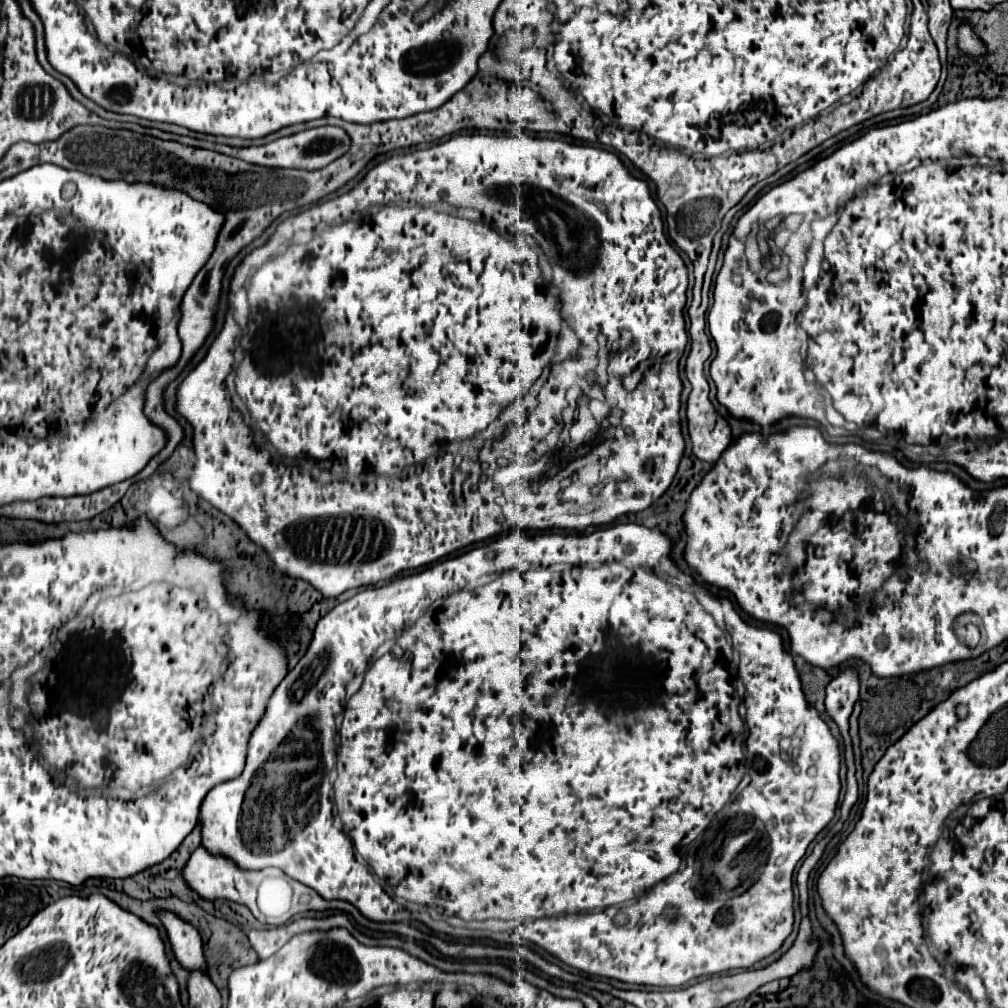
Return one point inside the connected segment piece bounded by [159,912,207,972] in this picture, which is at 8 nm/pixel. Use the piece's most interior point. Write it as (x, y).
(185, 940)

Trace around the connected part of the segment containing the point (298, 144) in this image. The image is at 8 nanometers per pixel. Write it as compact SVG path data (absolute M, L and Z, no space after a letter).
M323 126L323 128L313 128L313 130L305 130L287 138L279 138L275 142L269 142L265 146L249 146L249 148L231 148L231 146L223 146L223 144L211 144L211 142L201 142L199 148L209 148L227 156L235 156L239 160L245 160L249 164L259 164L259 166L267 166L267 168L303 168L303 170L319 170L327 164L331 164L335 158L341 158L343 154L347 154L347 150L351 148L351 138L347 136L347 132L343 132L337 126Z

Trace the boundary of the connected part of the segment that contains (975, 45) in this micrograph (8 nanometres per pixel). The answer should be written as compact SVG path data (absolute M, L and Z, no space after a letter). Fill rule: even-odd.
M967 24L959 26L959 50L965 52L965 54L969 54L969 56L985 54L983 42L975 36L975 32L971 30L971 26L967 26Z

